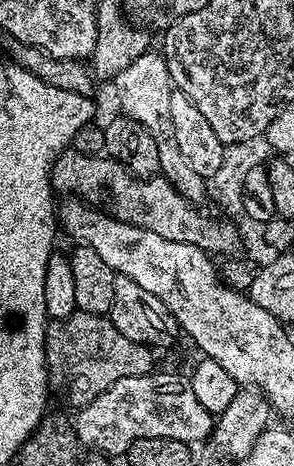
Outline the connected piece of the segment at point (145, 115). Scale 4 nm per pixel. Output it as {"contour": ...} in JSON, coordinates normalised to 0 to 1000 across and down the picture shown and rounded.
{"contour":[[[527,105],[500,107],[490,118],[466,122],[466,131],[452,131],[452,139],[439,139],[439,148],[412,148],[412,157],[384,165],[388,178],[391,195],[405,202],[401,236],[452,260],[493,268],[493,277],[520,285],[534,303],[548,373],[636,427],[677,431],[690,418],[697,386],[690,378],[663,369],[643,345],[629,345],[616,320],[602,320],[602,303],[588,294],[588,251],[575,251],[575,208],[588,180],[551,116]]]}

